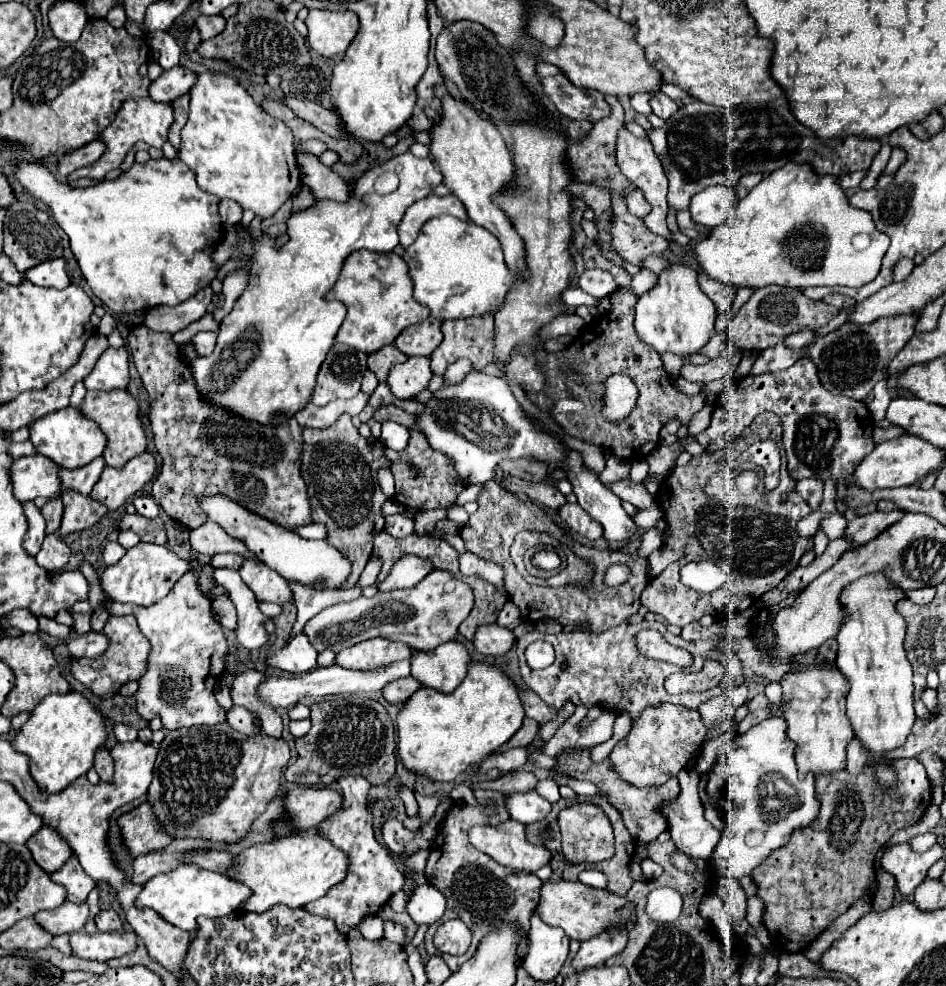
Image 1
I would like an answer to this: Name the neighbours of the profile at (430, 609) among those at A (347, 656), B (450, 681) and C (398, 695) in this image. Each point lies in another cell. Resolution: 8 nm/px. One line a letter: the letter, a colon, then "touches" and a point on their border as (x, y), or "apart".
A: touches (377, 637)
B: touches (435, 647)
C: apart

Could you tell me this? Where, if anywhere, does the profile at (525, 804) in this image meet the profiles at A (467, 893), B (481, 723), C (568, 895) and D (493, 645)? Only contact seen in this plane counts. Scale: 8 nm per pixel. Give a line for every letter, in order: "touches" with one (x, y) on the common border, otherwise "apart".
A: touches (507, 807)
B: apart
C: apart
D: apart

